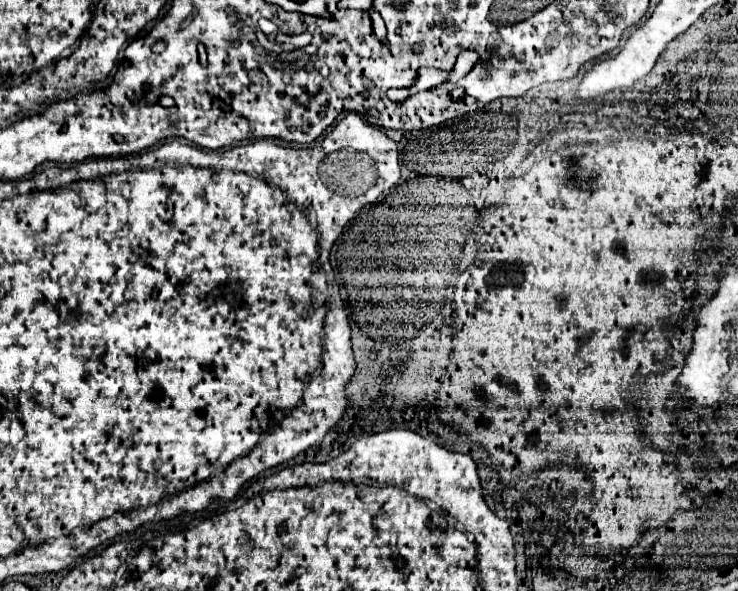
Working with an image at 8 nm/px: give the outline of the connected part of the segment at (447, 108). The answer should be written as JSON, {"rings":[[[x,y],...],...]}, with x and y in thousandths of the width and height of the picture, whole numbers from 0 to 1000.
{"rings":[[[604,137],[575,157],[556,161],[545,174],[526,171],[526,201],[531,201],[533,218],[547,222],[577,218],[629,195],[631,191],[629,171],[626,168],[612,171],[610,164],[610,154],[615,147],[618,144]]]}

